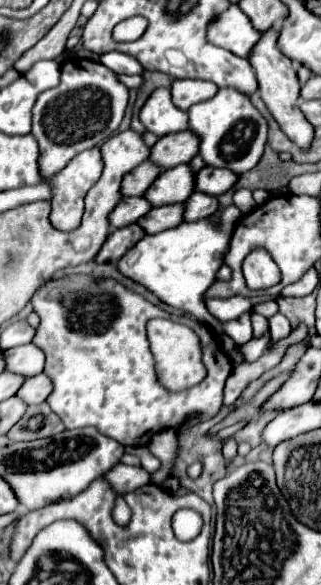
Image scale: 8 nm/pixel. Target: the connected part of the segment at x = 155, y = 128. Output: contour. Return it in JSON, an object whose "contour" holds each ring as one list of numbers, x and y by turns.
{"contour":[[155,89,143,105,139,119,157,137,187,129,187,113,173,105,169,89]]}

